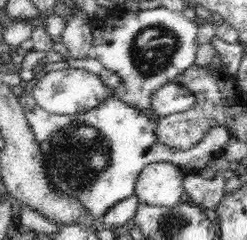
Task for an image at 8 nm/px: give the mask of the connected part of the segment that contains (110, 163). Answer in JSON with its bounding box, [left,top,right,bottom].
[19,82,231,220]

